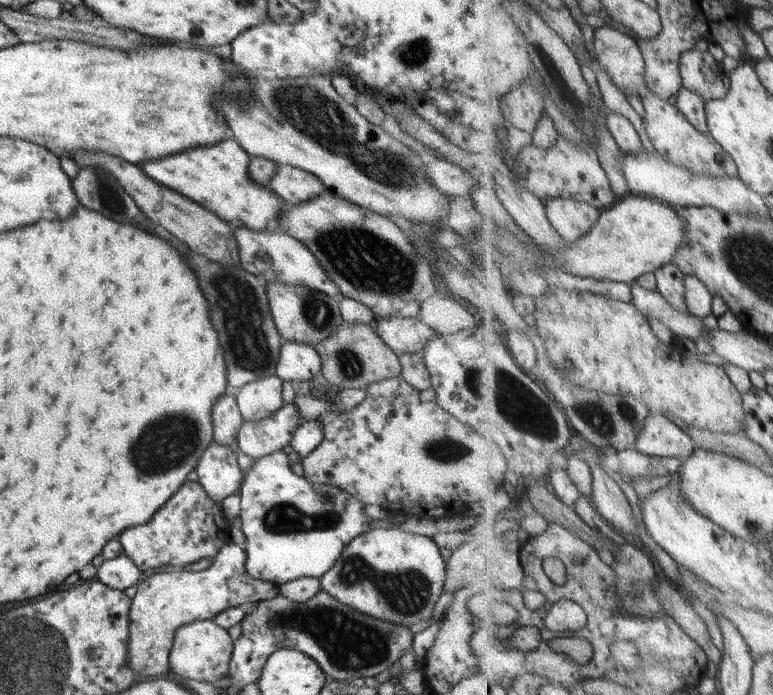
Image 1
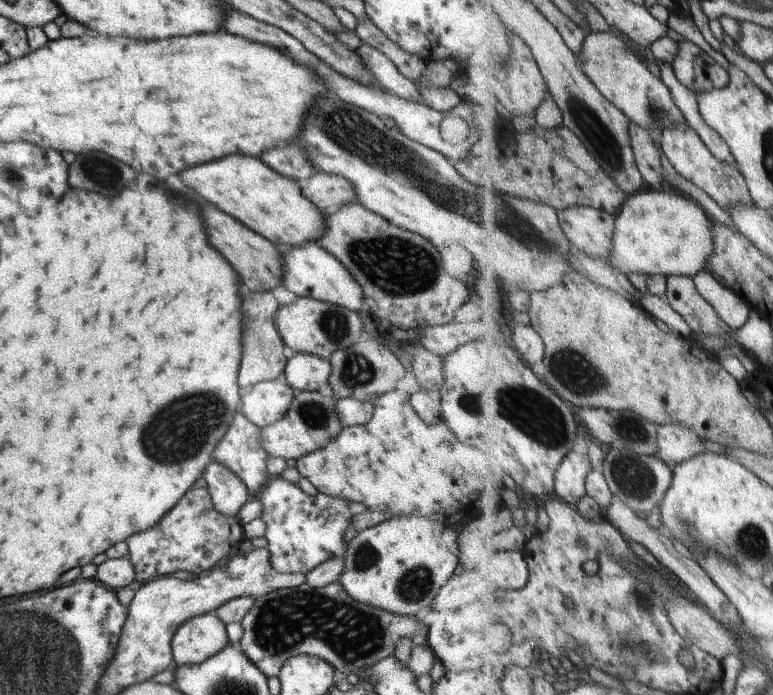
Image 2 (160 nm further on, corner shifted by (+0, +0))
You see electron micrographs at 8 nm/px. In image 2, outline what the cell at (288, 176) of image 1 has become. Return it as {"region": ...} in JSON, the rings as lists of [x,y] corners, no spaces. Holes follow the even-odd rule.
{"region":[[[317,171],[300,184],[300,187],[302,195],[322,213],[330,214],[343,205],[357,203],[351,182],[339,175]]]}

